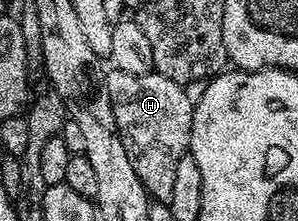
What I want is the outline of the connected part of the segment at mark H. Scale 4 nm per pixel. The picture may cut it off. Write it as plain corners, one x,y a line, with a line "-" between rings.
110,68
104,74
103,80
107,95
111,99
111,107
115,111
117,134
121,137
123,151
127,151
127,159
131,159
131,167
135,167
135,175
139,175
139,183
143,183
146,193
154,202
168,203
175,184
175,167
179,159
189,153
195,102
187,99
185,86
176,85
174,81
156,71
147,75
127,75
127,71

